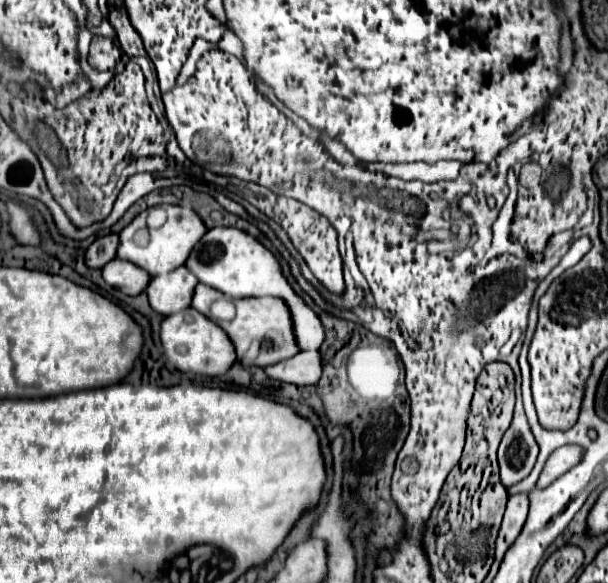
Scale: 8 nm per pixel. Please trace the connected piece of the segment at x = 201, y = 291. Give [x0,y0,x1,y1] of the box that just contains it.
[191,283,217,315]

